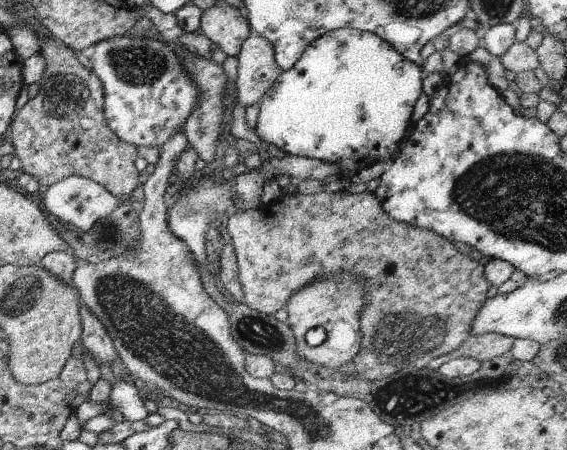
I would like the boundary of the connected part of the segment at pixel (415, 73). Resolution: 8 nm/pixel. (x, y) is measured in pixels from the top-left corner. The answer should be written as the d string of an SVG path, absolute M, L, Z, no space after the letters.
M337 29L326 32L323 36L310 43L303 51L300 59L295 63L295 66L292 66L288 71L282 71L279 78L275 79L269 90L262 96L255 131L261 140L274 144L277 148L281 148L287 155L309 157L334 165L341 164L341 160L345 160L345 162L349 160L349 162L357 162L359 166L369 166L369 164L373 164L373 160L389 158L395 152L400 152L400 147L402 146L405 134L407 134L407 130L409 130L411 124L415 124L411 116L413 116L415 102L421 96L422 80L424 77L425 74L421 70L421 65L417 65L408 58L405 58L403 54L397 52L393 46L387 41L380 39L376 34L360 31L359 29Z

